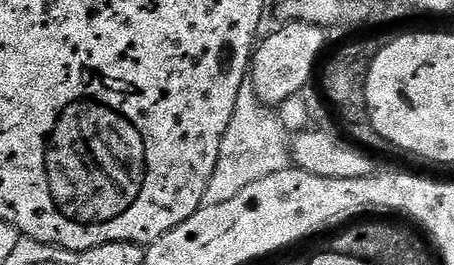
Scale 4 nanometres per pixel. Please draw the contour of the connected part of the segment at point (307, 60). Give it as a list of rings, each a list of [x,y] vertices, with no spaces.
[[[290,22],[282,27],[286,28],[272,33],[266,41],[263,39],[255,47],[254,59],[250,61],[248,80],[254,84],[259,101],[267,106],[283,104],[289,96],[299,95],[303,91],[301,88],[313,76],[315,79],[316,69],[323,59],[322,51],[326,48],[327,29],[320,28],[317,24]]]

